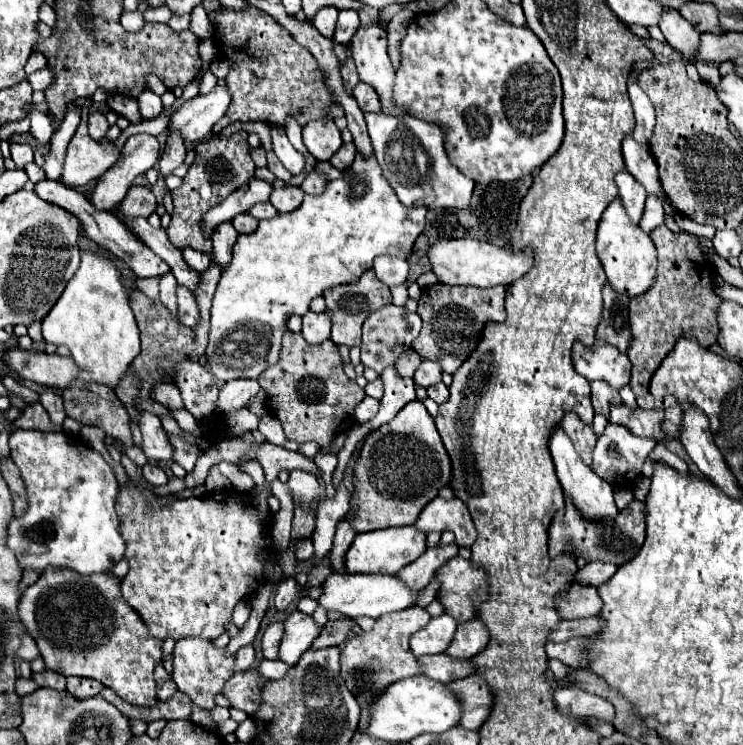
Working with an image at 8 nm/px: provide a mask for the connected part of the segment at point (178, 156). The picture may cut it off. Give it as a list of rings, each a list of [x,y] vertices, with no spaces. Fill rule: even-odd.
[[[171,131],[167,137],[167,143],[165,143],[165,149],[159,157],[159,173],[163,177],[171,175],[171,171],[183,163],[185,155],[187,155],[187,149],[185,149],[185,141],[183,141],[181,133]]]

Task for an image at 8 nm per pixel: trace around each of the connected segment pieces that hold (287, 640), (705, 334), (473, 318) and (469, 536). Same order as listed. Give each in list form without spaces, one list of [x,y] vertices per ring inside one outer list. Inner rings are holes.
[[[293,611],[285,619],[285,635],[281,639],[279,657],[287,665],[295,665],[299,657],[311,647],[313,639],[321,633],[321,625],[315,623],[311,615],[305,615],[301,611]]]
[[[665,225],[651,231],[651,239],[659,251],[657,277],[651,289],[639,297],[631,297],[629,305],[629,325],[631,325],[631,345],[627,355],[633,363],[631,387],[637,397],[649,393],[649,381],[661,361],[673,351],[677,339],[697,337],[703,347],[711,347],[717,341],[719,325],[717,311],[723,303],[715,293],[715,265],[707,261],[695,235],[673,233]]]
[[[437,283],[433,287],[423,289],[423,295],[419,299],[417,313],[423,319],[423,329],[419,337],[413,341],[413,349],[423,357],[437,361],[443,369],[443,373],[453,375],[465,361],[467,357],[477,349],[483,329],[487,321],[505,321],[505,293],[507,287],[489,287],[489,289],[479,289],[479,287],[447,287],[443,283]]]
[[[435,497],[419,515],[415,527],[421,529],[423,533],[449,529],[455,533],[455,543],[459,547],[471,547],[477,539],[477,531],[469,515],[469,509],[457,497],[455,499]]]

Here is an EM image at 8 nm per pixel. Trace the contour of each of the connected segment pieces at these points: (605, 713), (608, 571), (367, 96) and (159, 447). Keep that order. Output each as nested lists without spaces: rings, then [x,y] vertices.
[[[577,685],[555,688],[553,698],[557,709],[571,717],[597,717],[613,721],[615,715],[615,707],[607,699],[597,697]]]
[[[593,561],[593,563],[587,563],[583,569],[579,569],[575,573],[575,581],[581,581],[581,583],[593,585],[593,587],[599,587],[605,581],[609,581],[609,577],[615,575],[615,571],[617,571],[617,565],[613,565],[613,563]]]
[[[360,81],[353,91],[353,97],[357,99],[361,111],[381,111],[381,103],[379,103],[379,96],[371,85]]]
[[[143,411],[141,419],[139,419],[139,427],[143,433],[143,443],[141,449],[147,455],[147,459],[155,459],[155,461],[167,461],[171,459],[173,447],[167,439],[165,429],[161,427],[161,421],[155,413]]]

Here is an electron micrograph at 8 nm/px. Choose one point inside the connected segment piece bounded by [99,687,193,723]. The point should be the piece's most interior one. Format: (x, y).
(179, 706)

